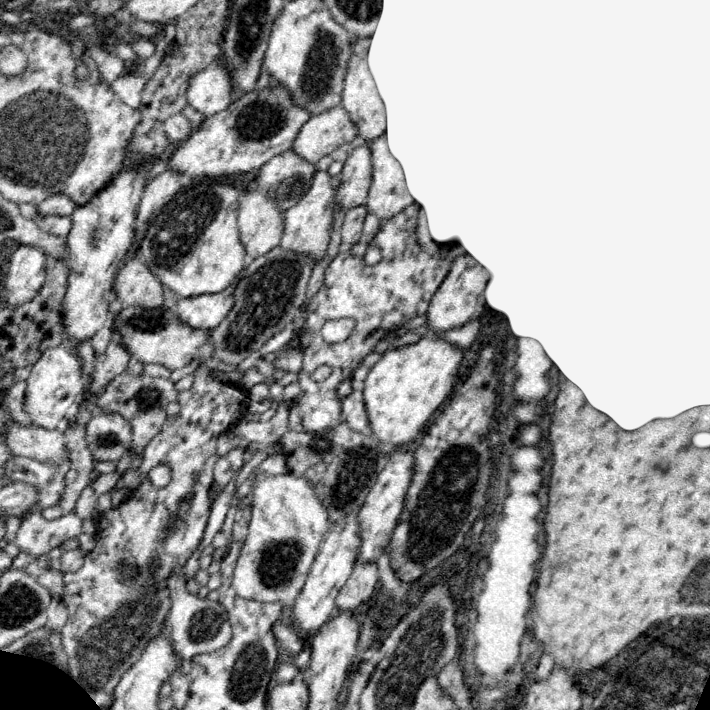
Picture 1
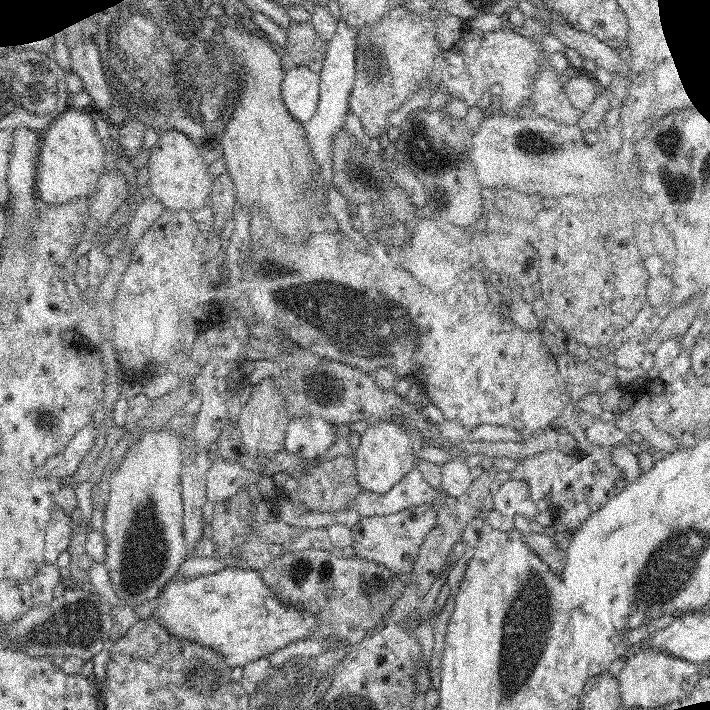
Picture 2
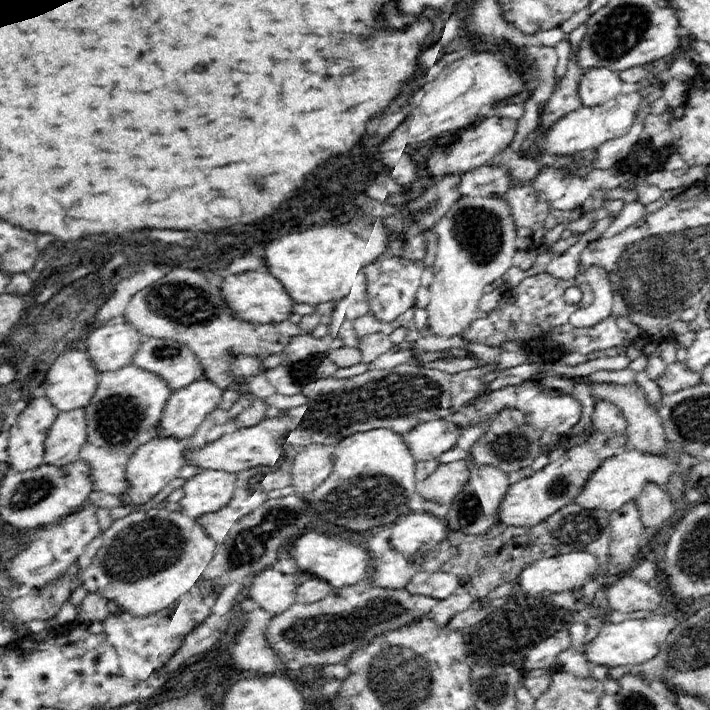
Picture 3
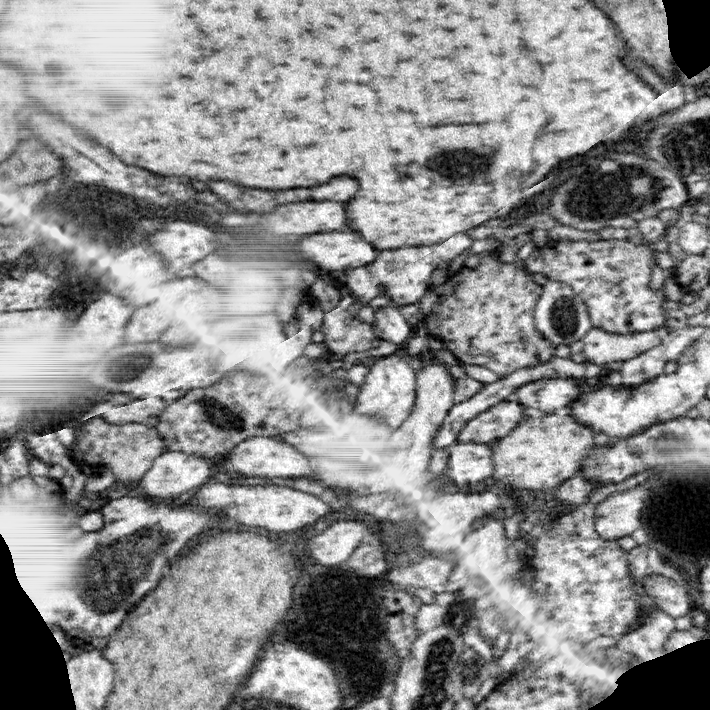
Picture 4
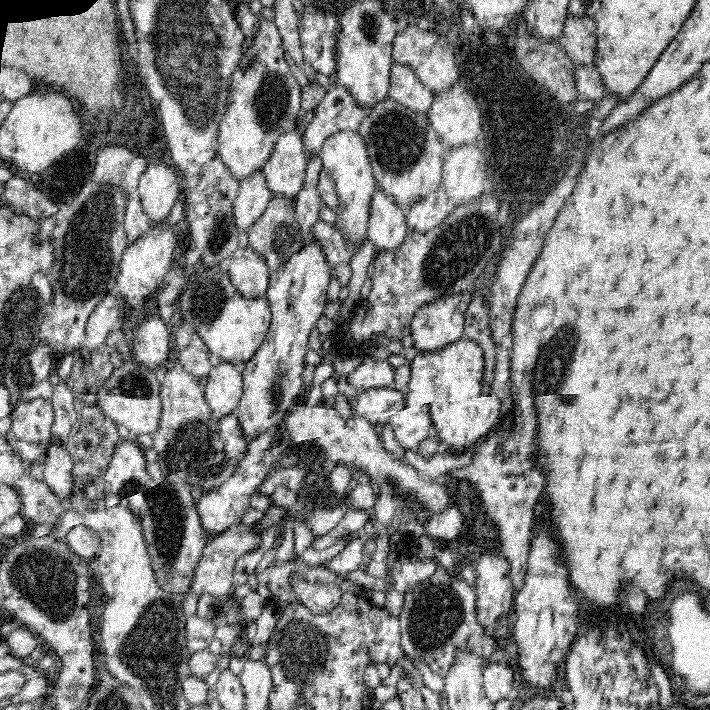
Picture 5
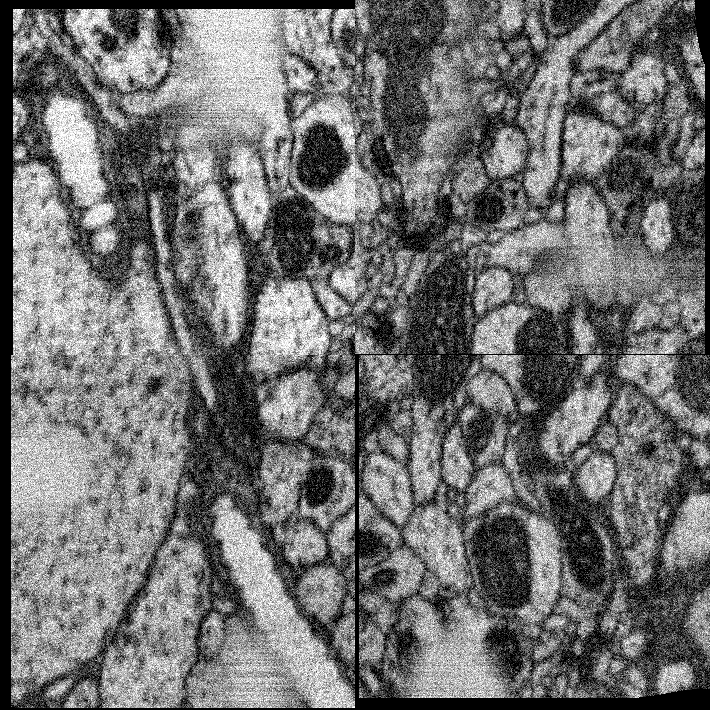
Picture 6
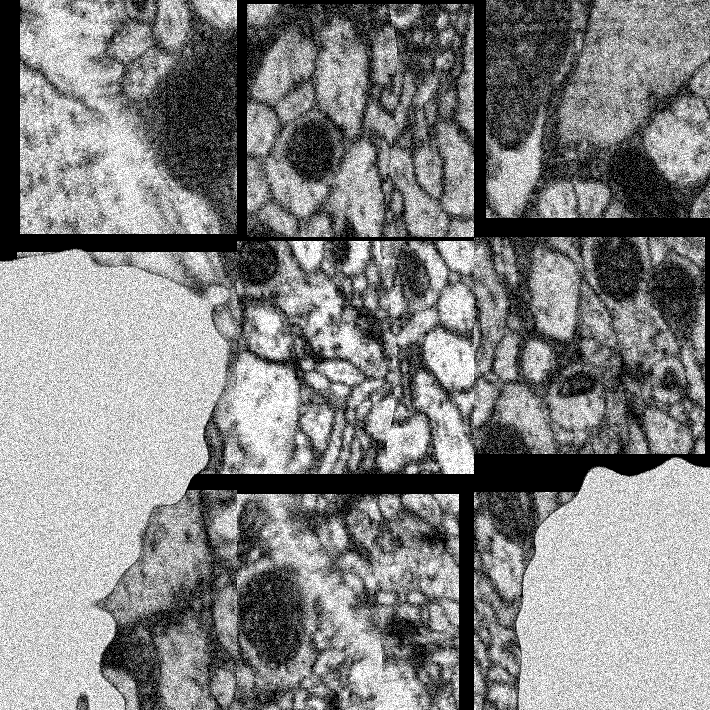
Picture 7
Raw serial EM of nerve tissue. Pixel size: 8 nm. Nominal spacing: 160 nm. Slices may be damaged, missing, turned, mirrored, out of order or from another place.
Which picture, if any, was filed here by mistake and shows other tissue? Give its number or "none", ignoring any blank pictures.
2

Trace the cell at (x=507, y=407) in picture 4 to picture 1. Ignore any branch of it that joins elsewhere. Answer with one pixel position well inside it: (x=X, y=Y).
(x=203, y=313)

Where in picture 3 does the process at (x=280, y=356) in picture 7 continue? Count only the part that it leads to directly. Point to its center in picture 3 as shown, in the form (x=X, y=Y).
(x=257, y=296)

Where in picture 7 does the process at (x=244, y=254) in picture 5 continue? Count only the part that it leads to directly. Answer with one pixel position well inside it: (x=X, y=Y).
(x=456, y=311)

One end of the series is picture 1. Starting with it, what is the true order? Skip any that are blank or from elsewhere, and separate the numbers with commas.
1, 6, 3, 5, 7, 4

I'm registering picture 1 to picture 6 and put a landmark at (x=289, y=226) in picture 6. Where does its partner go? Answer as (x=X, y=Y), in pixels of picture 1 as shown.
(x=345, y=495)

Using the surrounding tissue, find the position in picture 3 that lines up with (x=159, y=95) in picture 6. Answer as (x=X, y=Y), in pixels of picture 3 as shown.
(x=494, y=44)

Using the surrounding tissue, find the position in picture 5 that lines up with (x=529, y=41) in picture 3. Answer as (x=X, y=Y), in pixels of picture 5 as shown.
(x=569, y=633)

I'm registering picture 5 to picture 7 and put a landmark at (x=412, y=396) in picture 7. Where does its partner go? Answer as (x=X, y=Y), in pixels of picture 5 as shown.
(x=289, y=373)

